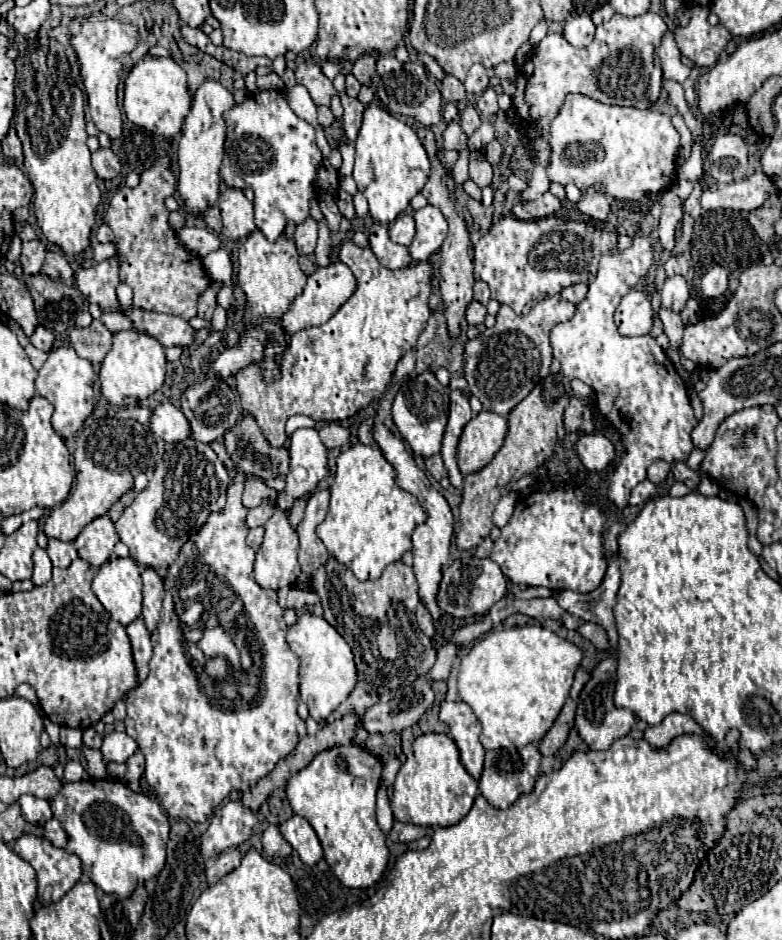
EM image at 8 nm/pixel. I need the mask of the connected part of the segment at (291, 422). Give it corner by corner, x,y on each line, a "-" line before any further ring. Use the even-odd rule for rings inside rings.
296,415
290,417
285,427
285,432
287,437
290,438
290,436
296,429
303,428
303,427
317,429
317,422
310,417
303,416
303,415

